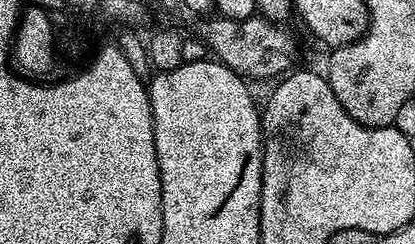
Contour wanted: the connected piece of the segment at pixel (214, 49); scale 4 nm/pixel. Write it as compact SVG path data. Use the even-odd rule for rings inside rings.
M222 17L214 18L206 20L208 23L204 25L203 32L201 32L207 50L218 62L225 64L229 69L233 69L233 73L237 73L241 78L254 81L254 79L271 79L274 75L283 77L296 66L295 54L298 53L299 47L295 44L294 37L278 22L262 17L246 19L245 21L233 21Z

